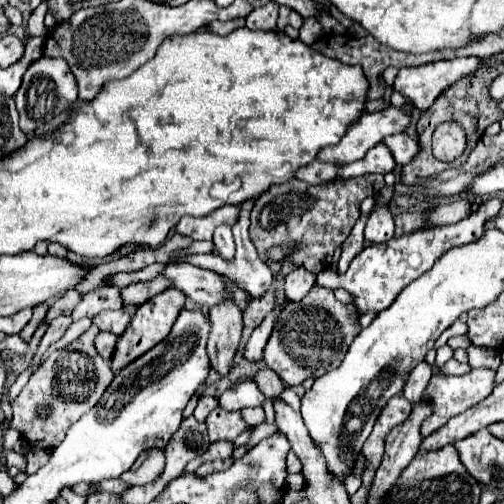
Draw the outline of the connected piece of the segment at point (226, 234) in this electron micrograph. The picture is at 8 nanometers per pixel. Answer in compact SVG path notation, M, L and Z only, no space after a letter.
M222 224L214 230L214 238L212 238L214 246L220 250L220 256L222 258L230 258L234 256L234 238L232 238L232 232L230 232L230 226L228 224Z

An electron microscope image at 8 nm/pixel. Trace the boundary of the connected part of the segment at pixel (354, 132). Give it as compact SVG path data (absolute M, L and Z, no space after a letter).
M406 102L404 110L390 106L382 112L362 114L360 120L348 126L346 134L338 144L322 148L316 154L316 160L328 164L348 164L360 160L374 144L382 142L386 136L404 132L410 124L410 112L412 104Z

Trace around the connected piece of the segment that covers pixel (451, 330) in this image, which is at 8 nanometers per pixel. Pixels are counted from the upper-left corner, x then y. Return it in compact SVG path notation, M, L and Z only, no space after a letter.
M457 319L448 329L446 329L441 336L436 340L434 349L438 349L445 345L450 337L464 335L468 331L466 323L461 322Z

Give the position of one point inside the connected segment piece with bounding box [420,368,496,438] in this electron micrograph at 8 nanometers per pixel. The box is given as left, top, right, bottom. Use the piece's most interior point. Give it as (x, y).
(448, 395)

